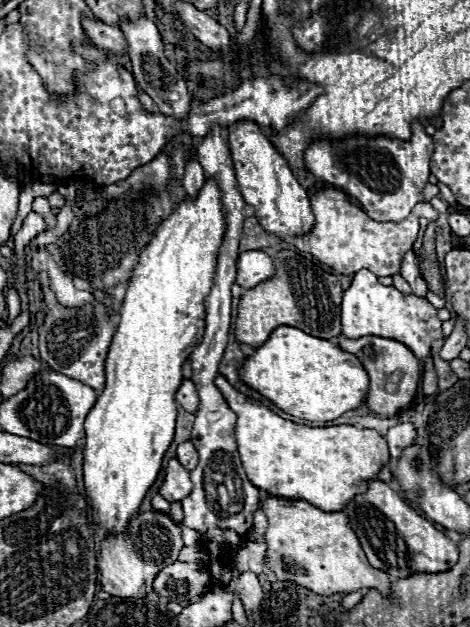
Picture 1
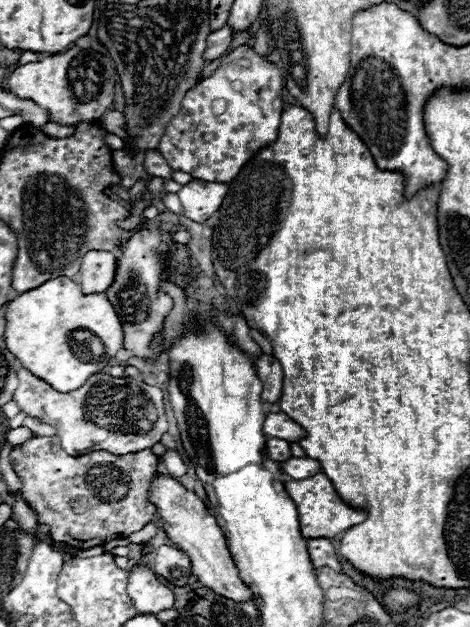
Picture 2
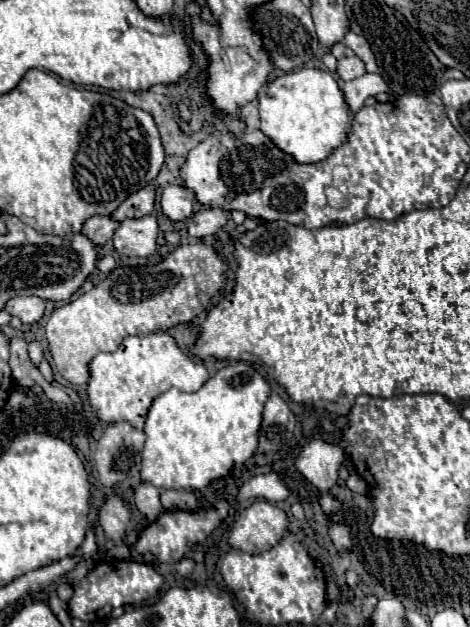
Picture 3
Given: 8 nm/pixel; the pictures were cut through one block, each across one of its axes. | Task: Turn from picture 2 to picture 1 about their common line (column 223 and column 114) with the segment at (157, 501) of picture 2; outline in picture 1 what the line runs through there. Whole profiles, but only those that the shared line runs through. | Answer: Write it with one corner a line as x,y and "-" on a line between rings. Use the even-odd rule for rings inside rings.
144,512
130,520
124,534
108,534
100,544
100,584
112,596
120,598
142,598
152,592
156,572
172,564
182,550
180,526
162,512

